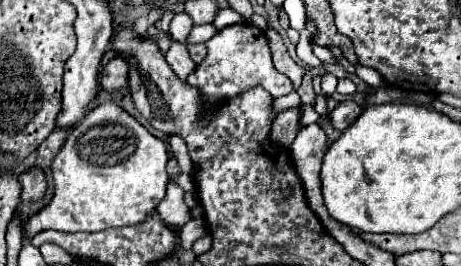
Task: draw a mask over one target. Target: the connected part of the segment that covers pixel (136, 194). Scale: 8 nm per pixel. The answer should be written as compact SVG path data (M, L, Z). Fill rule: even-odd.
M116 103L94 107L66 137L52 161L56 193L52 201L26 223L28 235L40 231L104 231L146 221L166 197L166 143L148 133Z

